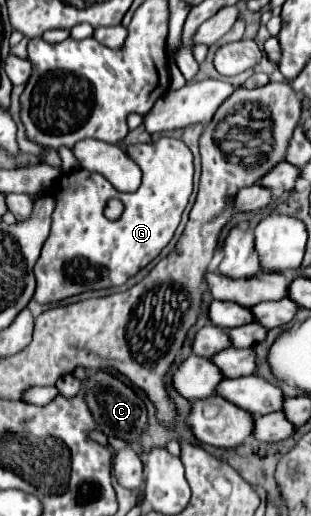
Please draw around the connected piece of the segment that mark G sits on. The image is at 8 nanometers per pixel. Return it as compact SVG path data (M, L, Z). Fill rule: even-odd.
M161 138L153 144L137 144L137 146L127 146L125 148L129 156L139 164L143 172L143 182L137 192L123 194L115 192L115 188L99 174L89 174L87 170L71 170L63 172L55 186L51 186L51 194L57 200L55 212L53 212L53 224L51 224L51 234L43 244L41 258L35 264L35 278L37 278L37 290L33 300L39 304L49 304L49 302L59 302L63 298L77 296L87 290L101 290L109 286L121 286L125 284L131 276L135 276L141 268L145 268L159 252L169 244L173 238L181 214L189 202L189 196L193 192L193 156L191 150L177 138ZM111 198L119 198L125 204L125 210L117 222L109 222L103 216L105 202Z

